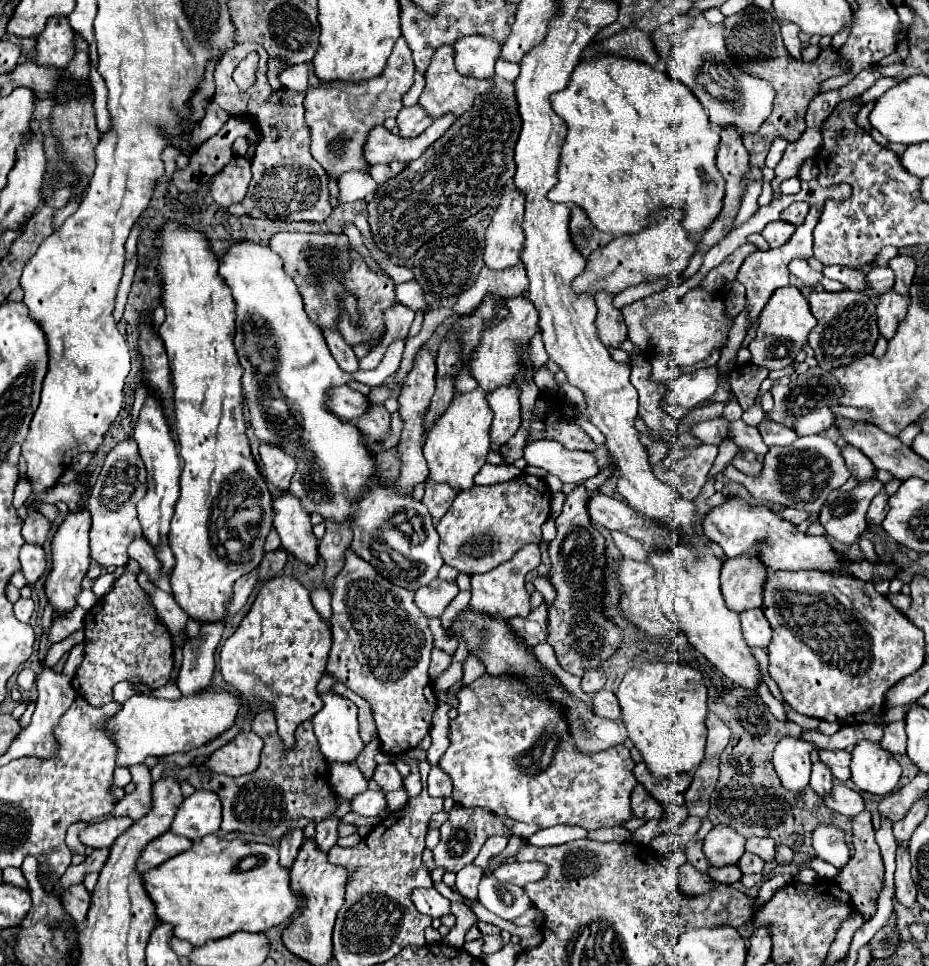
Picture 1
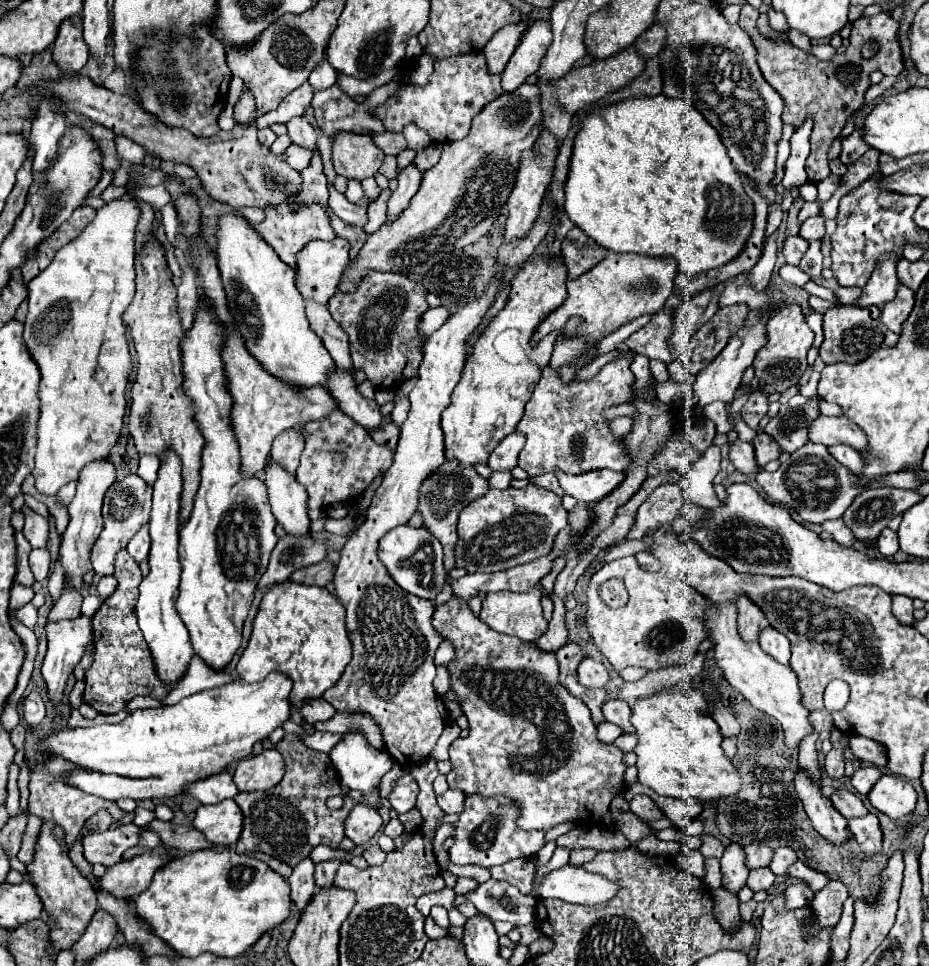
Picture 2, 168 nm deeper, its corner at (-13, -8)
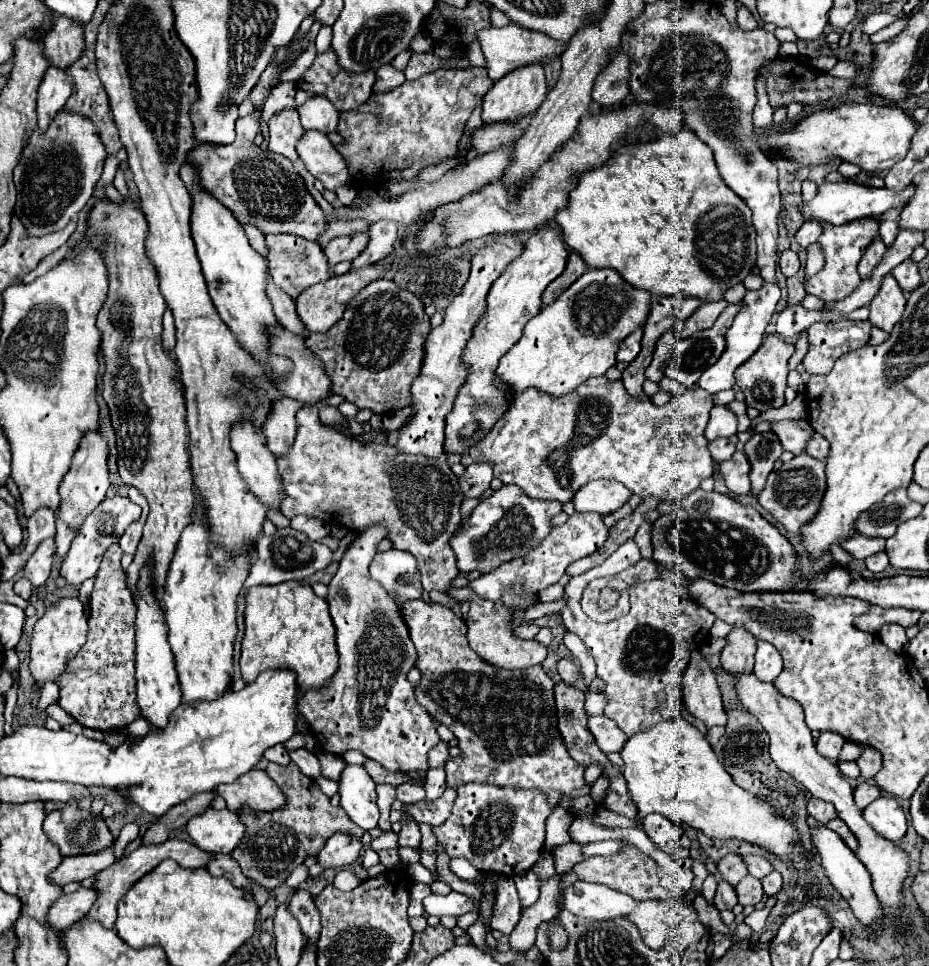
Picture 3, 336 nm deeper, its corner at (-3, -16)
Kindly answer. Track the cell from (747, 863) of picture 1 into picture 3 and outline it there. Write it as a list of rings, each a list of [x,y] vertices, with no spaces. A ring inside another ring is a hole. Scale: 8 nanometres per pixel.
[[[754,876],[742,878],[740,884],[736,886],[736,892],[738,892],[738,902],[742,906],[748,906],[748,904],[756,906],[762,900],[762,896],[764,896],[764,888],[762,888],[760,880],[754,878]]]

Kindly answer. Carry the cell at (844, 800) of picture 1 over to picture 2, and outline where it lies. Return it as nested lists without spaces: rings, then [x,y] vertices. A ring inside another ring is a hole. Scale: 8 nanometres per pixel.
[[[838,788],[836,792],[832,792],[830,796],[834,808],[844,816],[844,818],[860,818],[860,816],[866,816],[868,810],[864,806],[864,802],[860,800],[860,796],[848,792],[846,788]]]

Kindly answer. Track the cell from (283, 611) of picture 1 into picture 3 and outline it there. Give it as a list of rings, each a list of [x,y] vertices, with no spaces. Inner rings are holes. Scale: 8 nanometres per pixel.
[[[296,580],[276,586],[254,586],[246,594],[246,634],[242,640],[240,672],[244,684],[264,670],[292,670],[300,692],[320,690],[338,668],[334,624],[324,598]]]

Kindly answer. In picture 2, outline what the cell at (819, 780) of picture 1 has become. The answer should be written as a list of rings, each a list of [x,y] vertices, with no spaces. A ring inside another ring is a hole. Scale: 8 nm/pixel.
[[[844,734],[838,742],[832,744],[832,750],[826,754],[824,770],[832,780],[840,780],[844,776],[844,750],[850,746],[850,738]]]

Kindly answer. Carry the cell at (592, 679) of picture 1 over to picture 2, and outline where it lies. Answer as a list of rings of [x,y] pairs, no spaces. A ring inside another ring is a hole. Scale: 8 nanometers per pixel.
[[[584,658],[578,666],[578,682],[586,688],[604,688],[606,682],[610,680],[608,670],[602,662],[592,660],[592,658]]]

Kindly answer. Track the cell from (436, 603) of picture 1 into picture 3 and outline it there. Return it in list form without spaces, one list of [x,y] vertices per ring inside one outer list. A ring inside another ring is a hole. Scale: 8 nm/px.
[[[574,512],[564,524],[556,526],[550,532],[550,536],[546,536],[546,540],[538,548],[534,548],[534,552],[528,552],[522,560],[510,560],[510,564],[502,564],[502,568],[496,568],[494,572],[490,572],[490,576],[480,576],[468,582],[468,588],[476,592],[480,598],[490,602],[502,602],[504,588],[514,588],[514,586],[520,586],[526,596],[538,594],[546,586],[556,584],[568,564],[594,554],[606,542],[606,538],[608,538],[608,528],[600,514]]]

